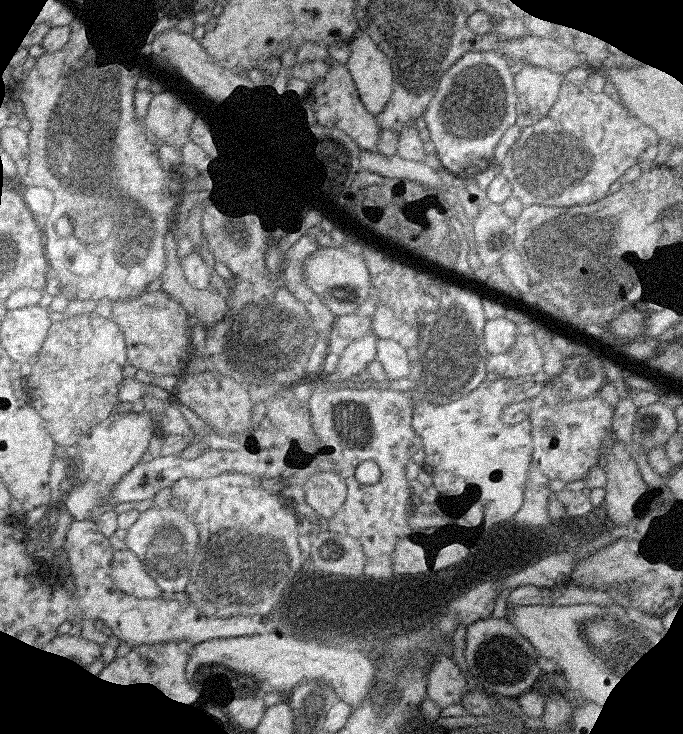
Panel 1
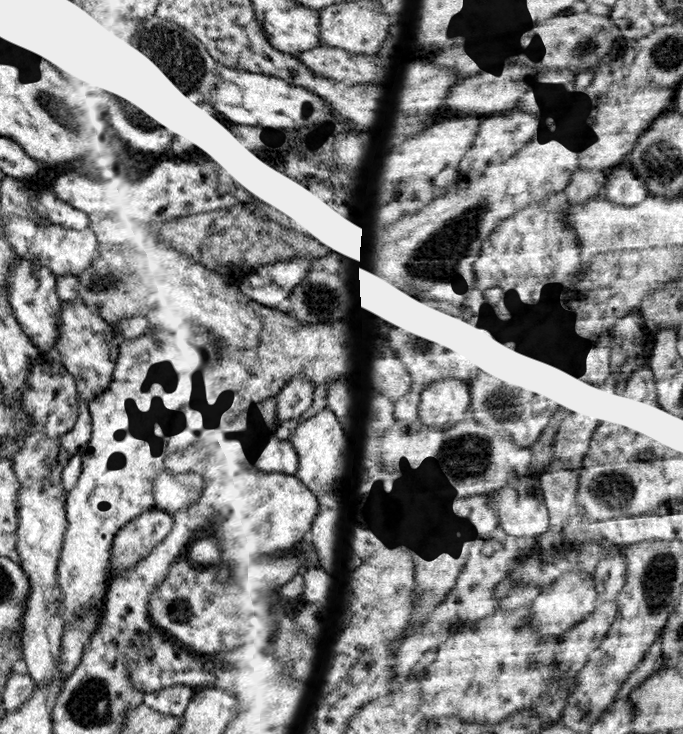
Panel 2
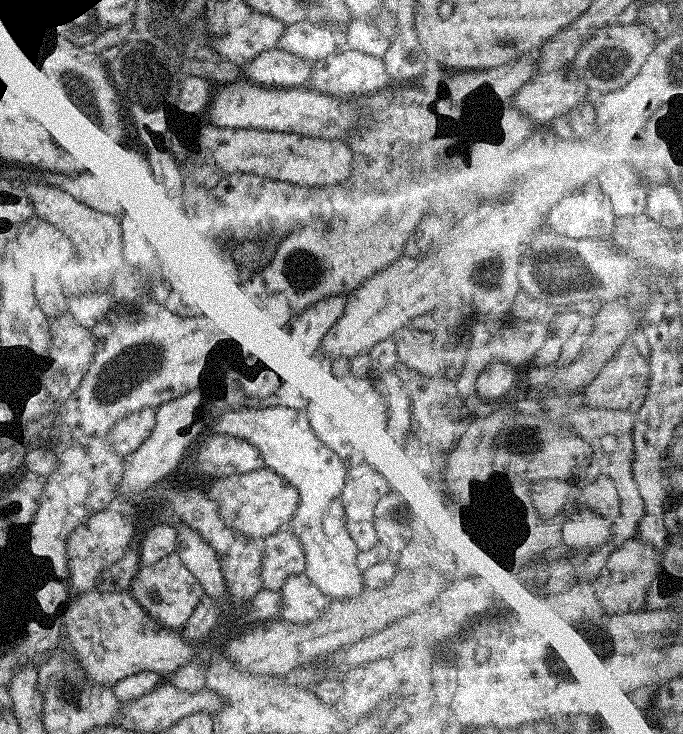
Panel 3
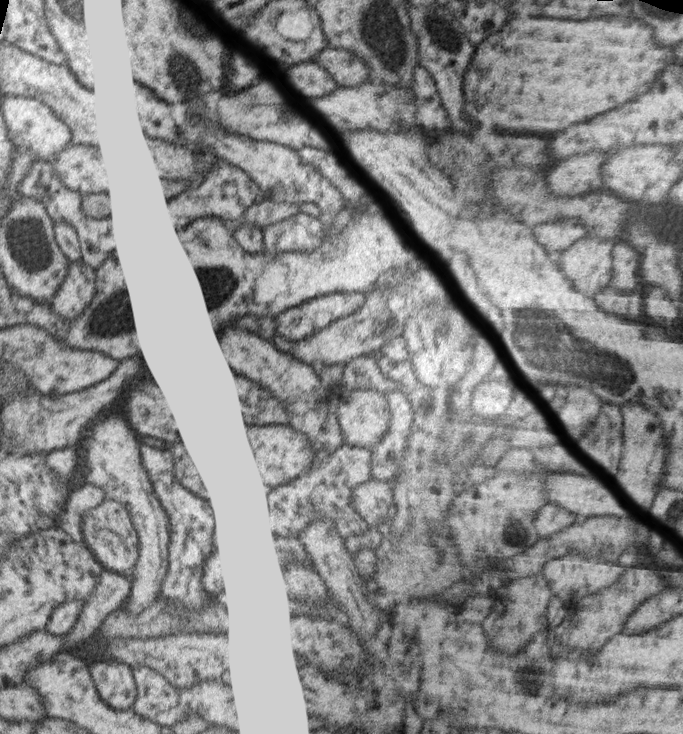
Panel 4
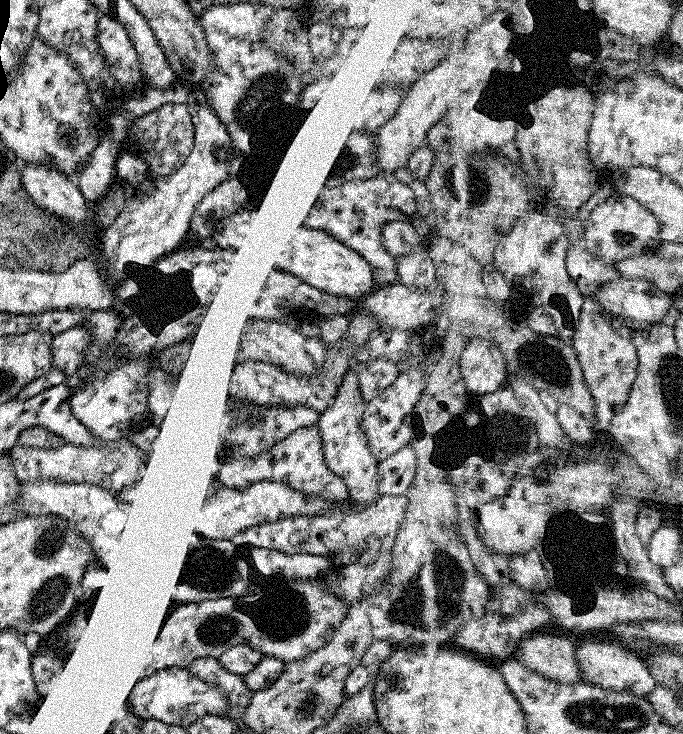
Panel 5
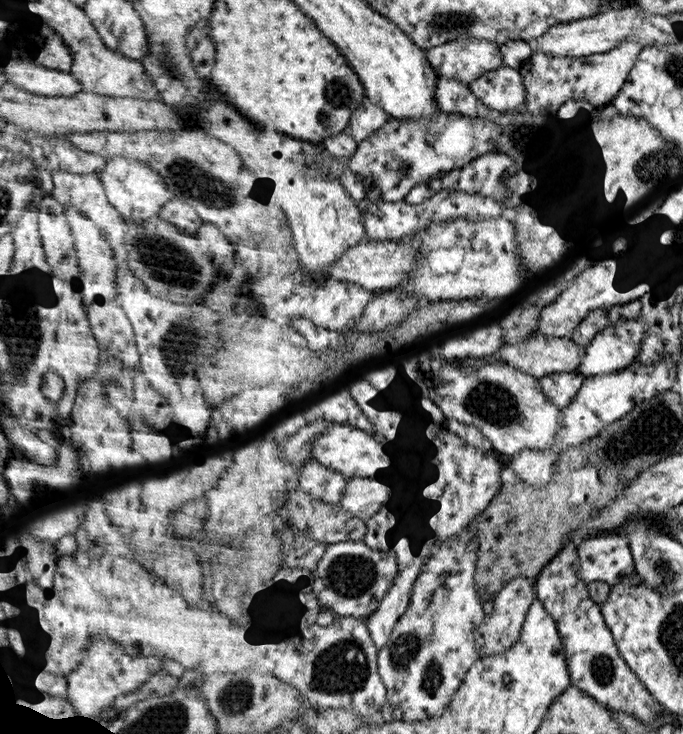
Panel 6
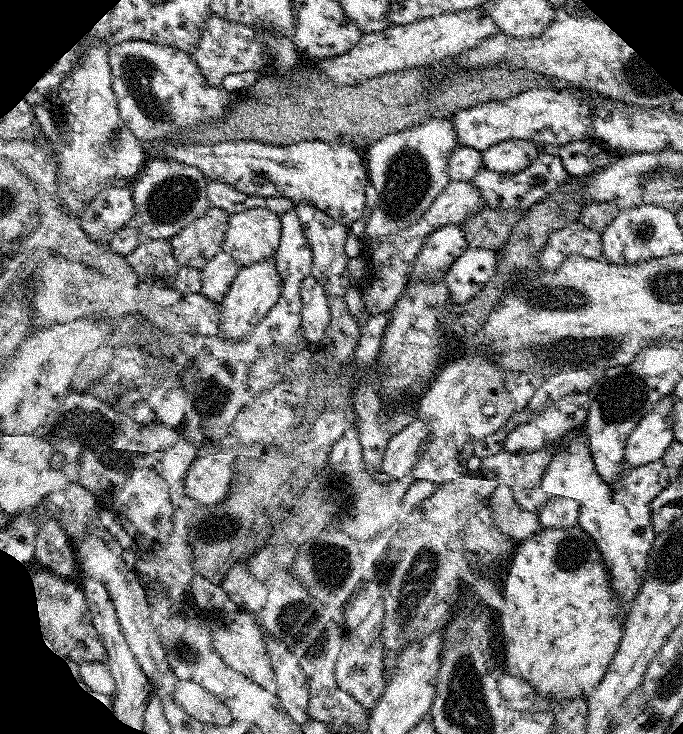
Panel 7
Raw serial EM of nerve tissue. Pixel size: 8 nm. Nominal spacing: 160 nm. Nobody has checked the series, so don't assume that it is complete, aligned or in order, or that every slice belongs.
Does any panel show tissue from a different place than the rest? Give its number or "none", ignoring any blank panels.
1

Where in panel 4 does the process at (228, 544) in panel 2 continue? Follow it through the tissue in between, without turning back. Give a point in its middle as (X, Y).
(271, 456)

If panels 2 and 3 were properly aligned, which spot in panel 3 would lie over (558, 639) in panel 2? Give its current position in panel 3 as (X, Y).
(601, 628)

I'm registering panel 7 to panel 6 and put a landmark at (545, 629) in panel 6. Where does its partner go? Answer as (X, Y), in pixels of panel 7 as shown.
(268, 26)

